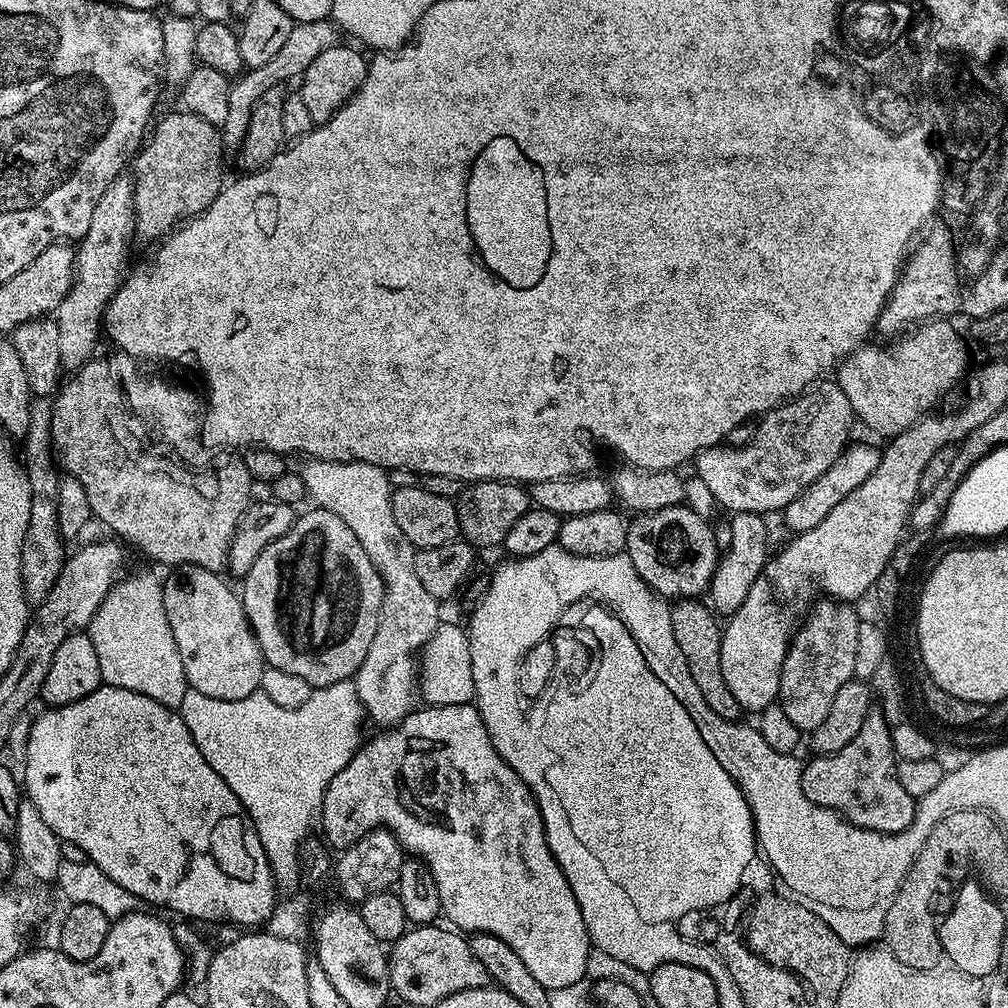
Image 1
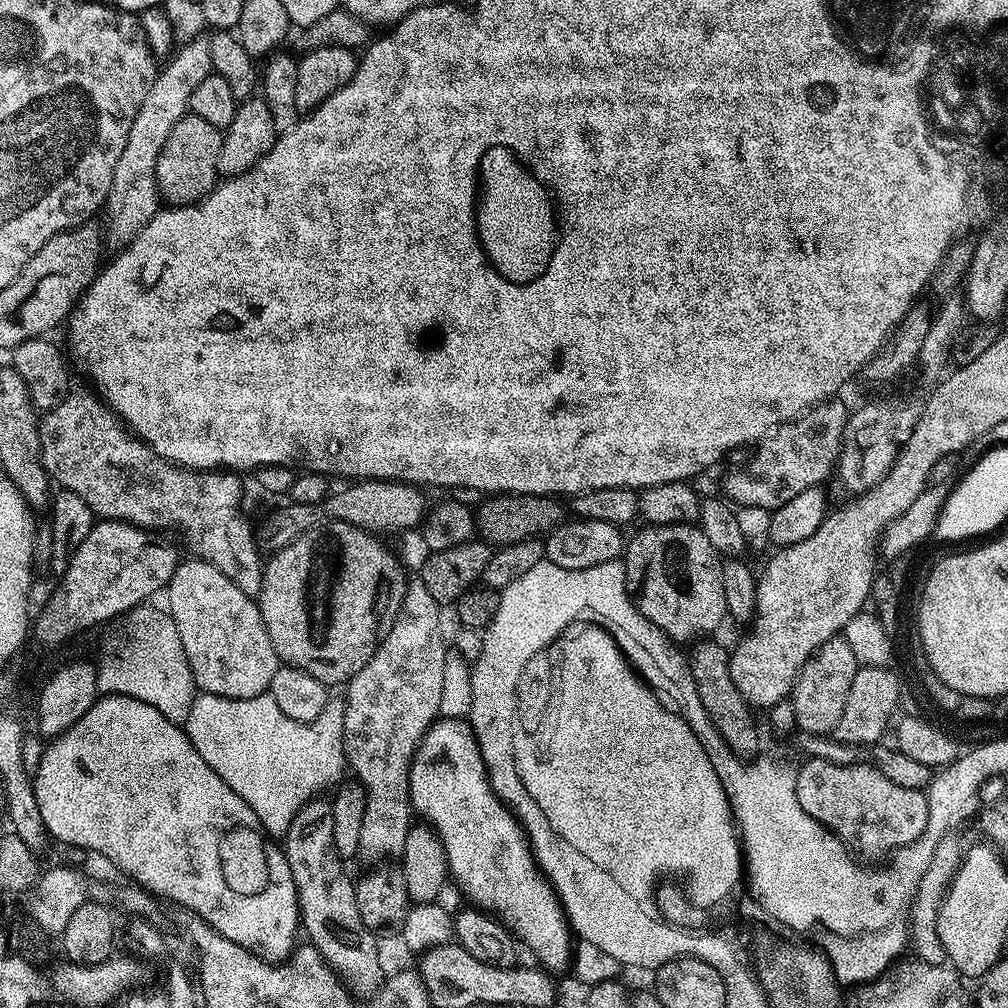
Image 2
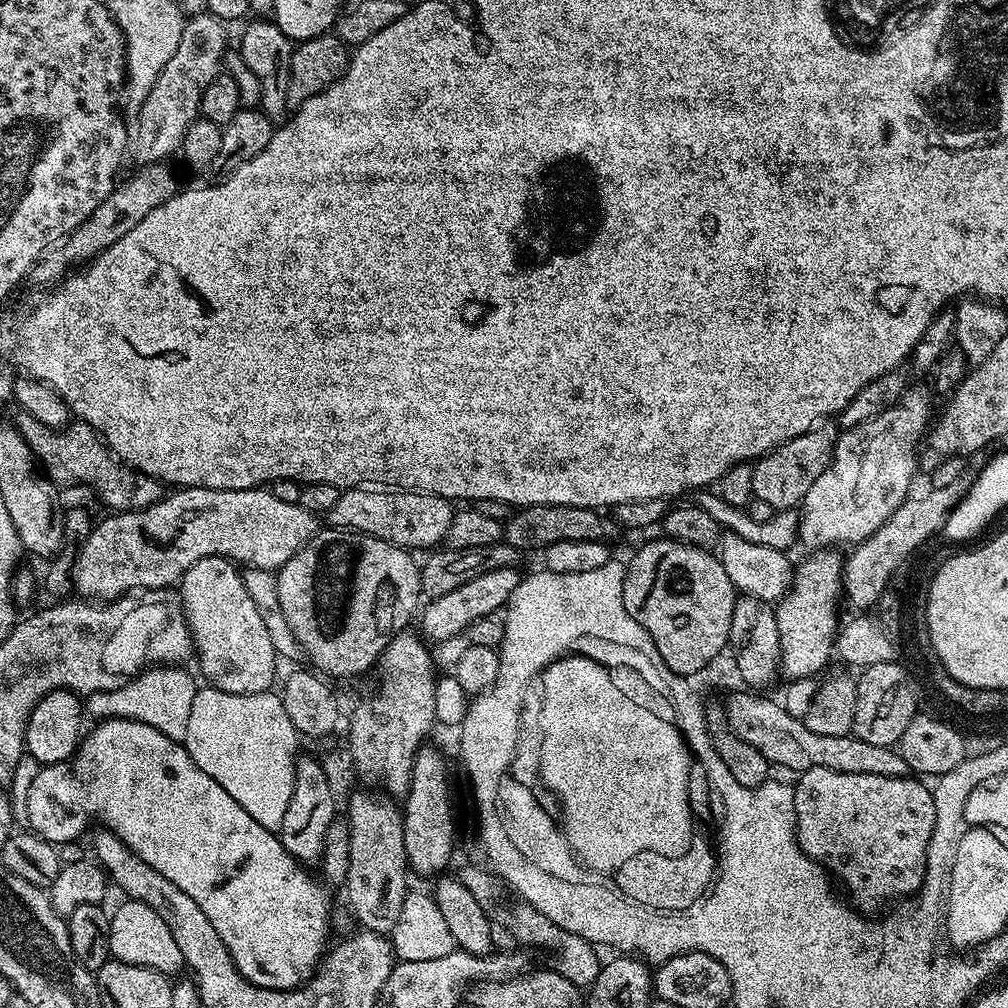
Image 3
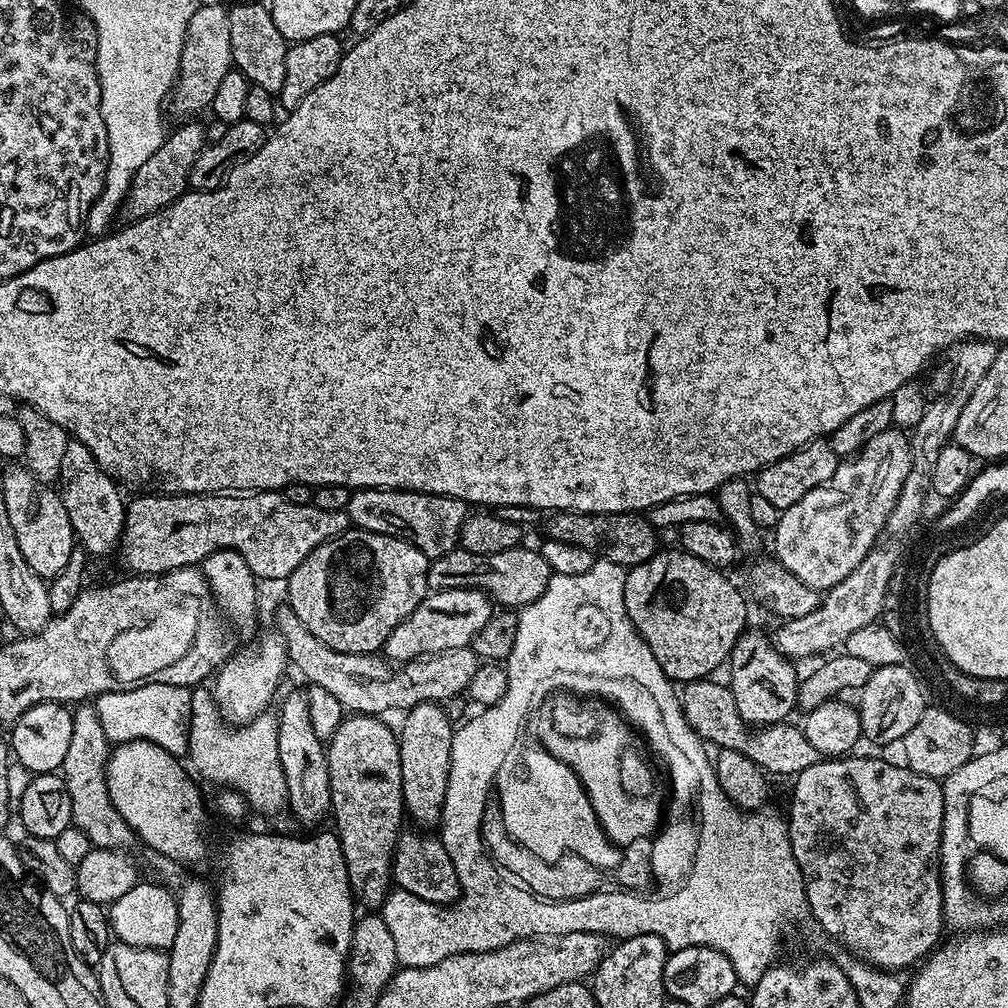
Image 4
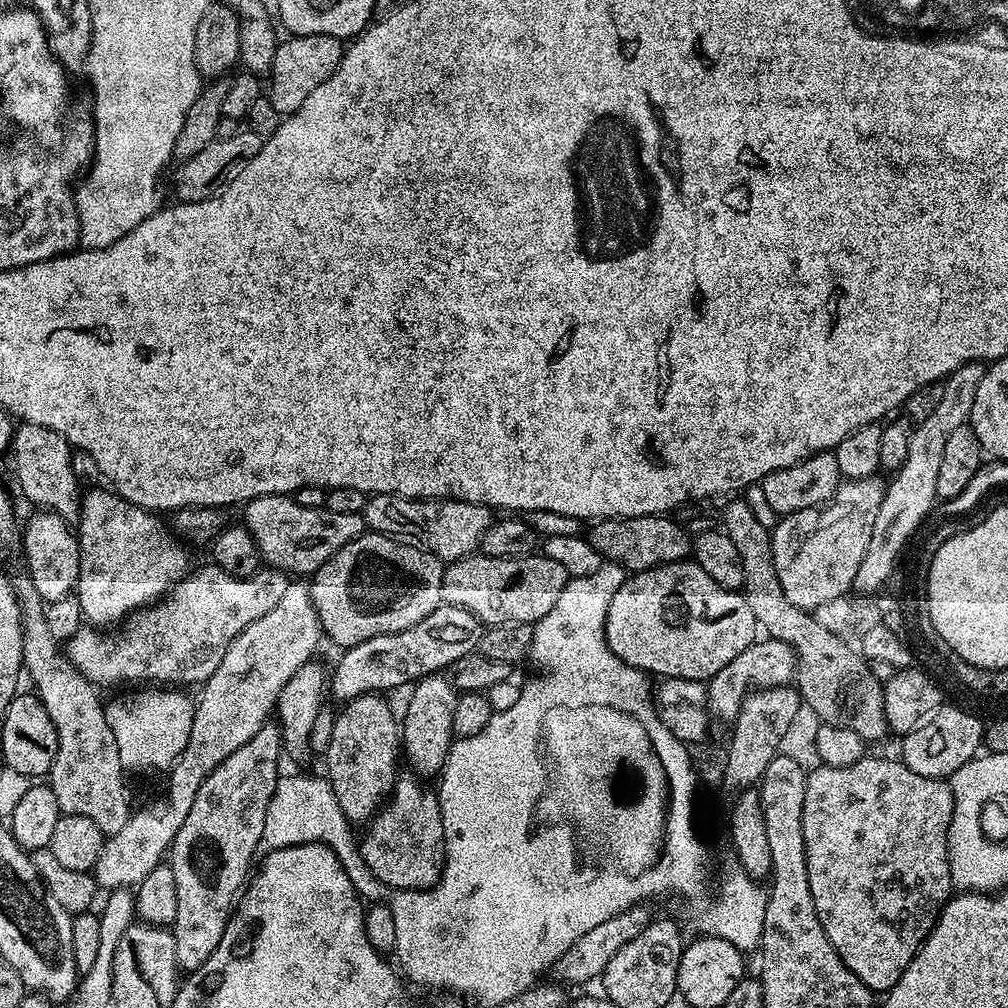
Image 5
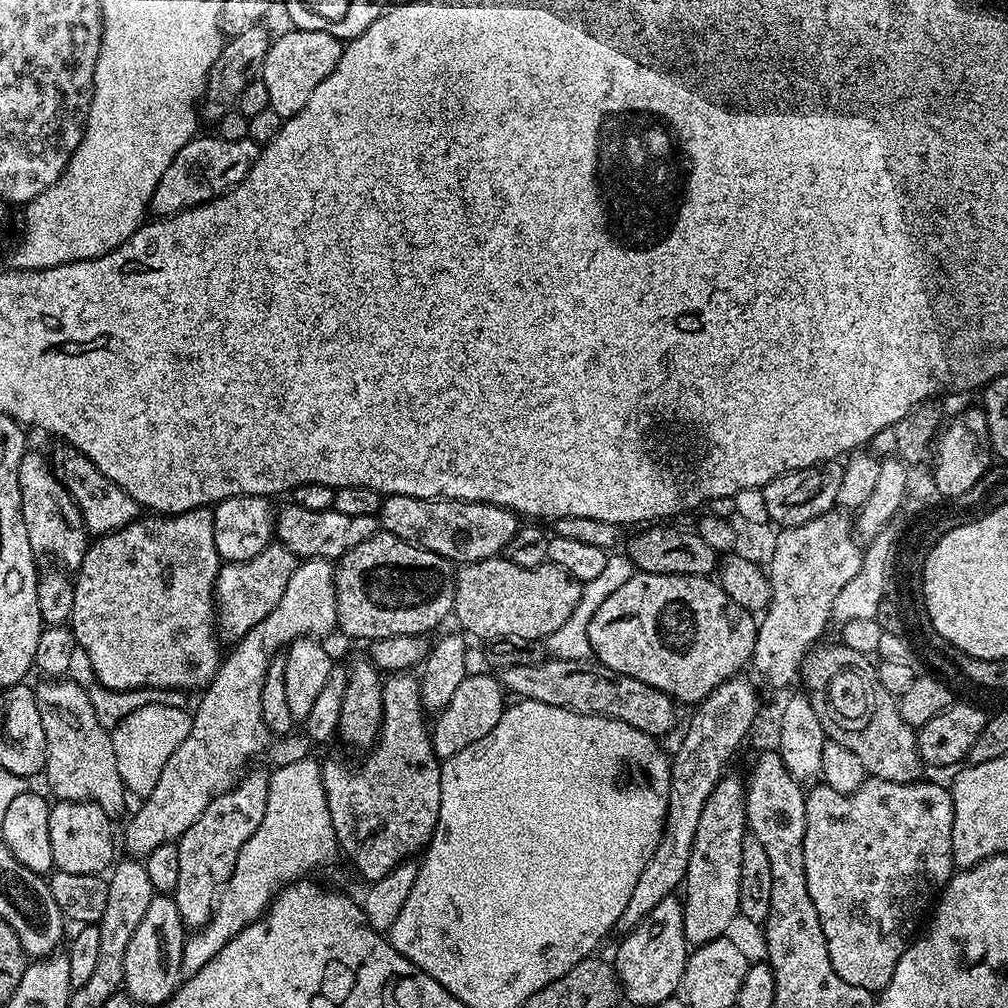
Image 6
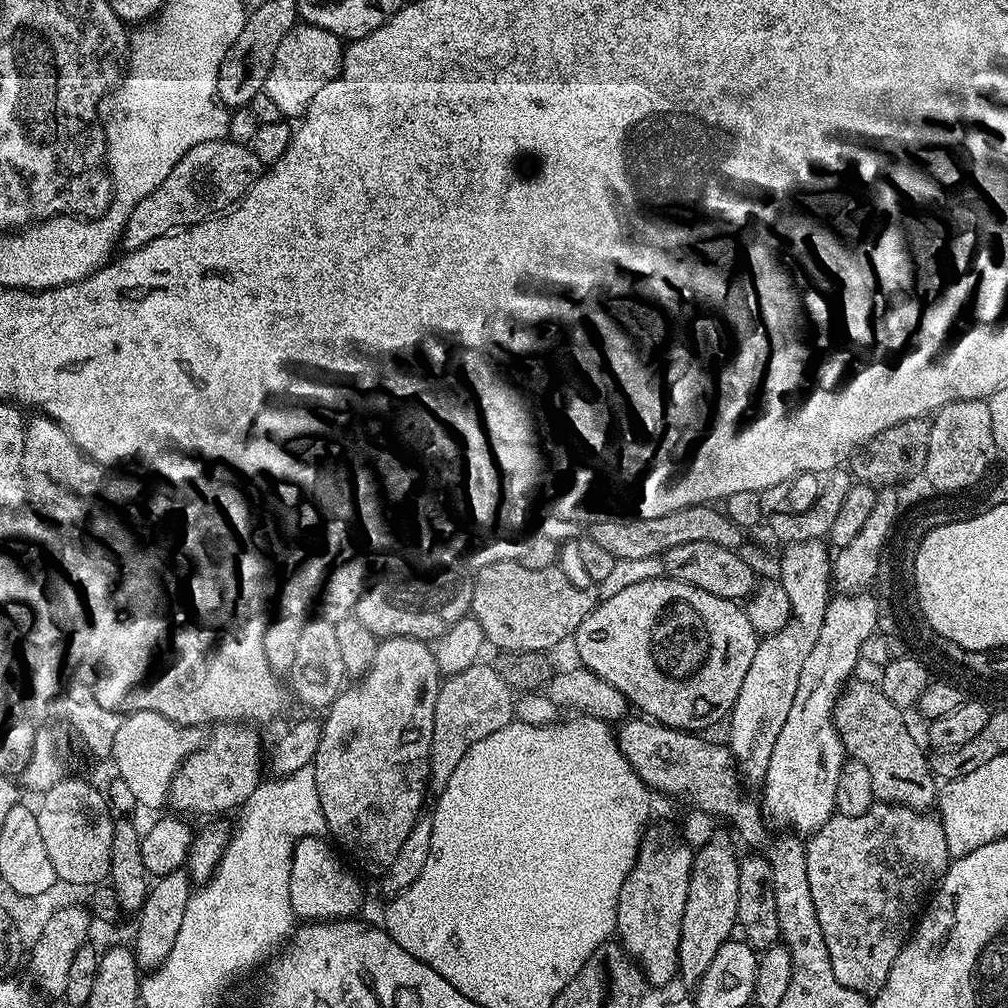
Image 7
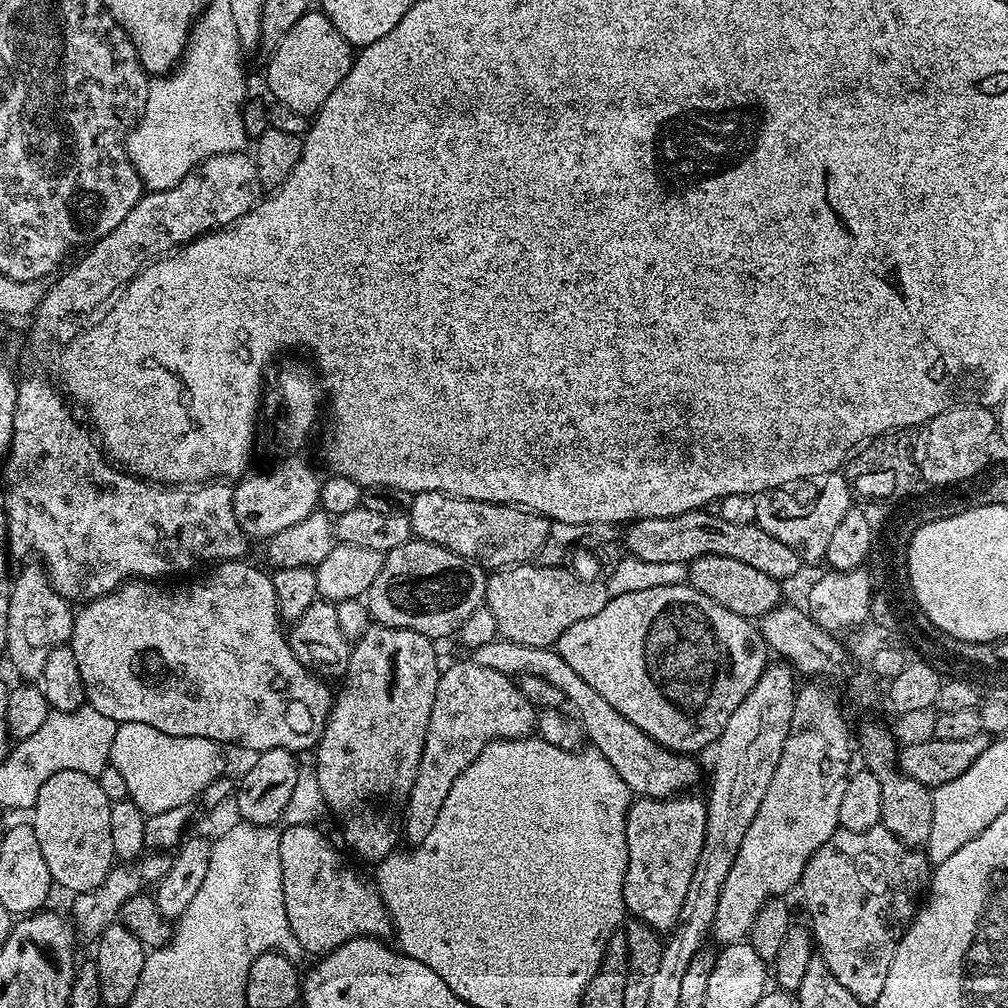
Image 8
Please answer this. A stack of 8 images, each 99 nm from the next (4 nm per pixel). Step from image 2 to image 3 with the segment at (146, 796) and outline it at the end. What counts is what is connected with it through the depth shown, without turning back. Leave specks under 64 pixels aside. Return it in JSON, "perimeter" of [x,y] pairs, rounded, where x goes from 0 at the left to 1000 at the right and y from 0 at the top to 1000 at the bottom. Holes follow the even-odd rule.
{"perimeter":[[[129,712],[101,714],[94,720],[96,722],[88,730],[86,727],[80,733],[79,740],[71,749],[70,754],[62,758],[46,758],[41,761],[37,772],[30,779],[27,793],[27,803],[29,804],[27,820],[52,838],[59,839],[70,833],[78,834],[79,828],[83,824],[85,824],[84,826],[88,824],[87,816],[91,813],[99,813],[95,815],[108,821],[113,827],[117,827],[117,831],[121,831],[121,835],[125,835],[125,839],[129,839],[129,843],[133,843],[133,847],[137,847],[137,851],[141,851],[141,855],[153,859],[153,863],[157,863],[157,867],[169,871],[169,875],[173,875],[173,879],[177,879],[177,883],[181,883],[181,887],[188,887],[188,891],[192,891],[192,895],[196,895],[200,907],[204,907],[204,911],[208,911],[208,919],[212,919],[212,923],[216,923],[216,931],[220,931],[220,935],[224,935],[224,942],[228,942],[234,955],[234,961],[252,978],[260,978],[268,982],[284,982],[285,980],[297,980],[302,973],[307,972],[326,939],[325,908],[329,905],[329,893],[325,890],[324,883],[306,866],[309,864],[282,842],[275,826],[264,823],[264,819],[256,819],[256,815],[252,815],[252,812],[248,812],[248,808],[244,808],[244,804],[240,804],[240,800],[236,800],[236,796],[232,796],[232,792],[228,792],[228,788],[224,788],[224,784],[220,784],[220,780],[216,780],[216,776],[212,776],[212,772],[208,772],[208,768],[204,768],[204,764],[196,764],[196,756],[192,756],[192,752],[188,752],[188,748],[184,744],[180,735],[165,732],[165,728],[161,728],[161,724],[155,724],[153,720],[147,720],[145,716]]]}

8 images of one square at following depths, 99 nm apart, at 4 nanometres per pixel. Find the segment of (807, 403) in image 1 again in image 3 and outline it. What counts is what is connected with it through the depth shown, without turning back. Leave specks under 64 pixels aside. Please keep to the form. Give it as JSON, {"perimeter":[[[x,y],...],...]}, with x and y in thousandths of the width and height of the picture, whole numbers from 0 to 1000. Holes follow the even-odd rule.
{"perimeter":[[[817,419],[813,423],[784,435],[774,443],[766,445],[760,452],[749,457],[746,466],[746,491],[756,498],[764,498],[771,506],[786,506],[797,497],[800,486],[808,482],[808,477],[815,466],[825,457],[825,448],[829,444],[831,425],[828,420]]]}

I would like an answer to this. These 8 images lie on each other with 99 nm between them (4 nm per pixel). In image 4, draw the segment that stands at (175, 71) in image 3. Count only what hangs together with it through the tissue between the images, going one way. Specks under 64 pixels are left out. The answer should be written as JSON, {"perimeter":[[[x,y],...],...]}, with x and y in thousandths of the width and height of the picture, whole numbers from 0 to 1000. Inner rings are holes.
{"perimeter":[[[199,3],[192,10],[192,18],[188,18],[188,26],[185,26],[185,38],[181,46],[179,72],[175,75],[175,84],[165,100],[166,106],[176,115],[176,120],[187,121],[193,111],[205,112],[212,101],[212,93],[220,77],[231,70],[230,51],[228,50],[228,22],[226,8],[218,4]]]}

